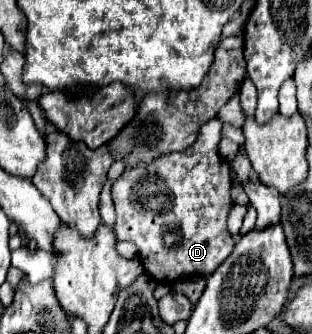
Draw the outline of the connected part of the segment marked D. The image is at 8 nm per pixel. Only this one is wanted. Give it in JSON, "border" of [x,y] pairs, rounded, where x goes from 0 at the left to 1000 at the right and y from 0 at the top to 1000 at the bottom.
{"border":[[[670,359],[644,383],[638,413],[593,455],[554,455],[529,479],[497,479],[490,491],[446,491],[433,503],[401,503],[388,533],[362,551],[356,587],[375,635],[369,701],[375,719],[426,725],[446,743],[446,778],[465,814],[497,844],[561,844],[567,832],[638,820],[670,826],[747,749],[753,719],[728,689],[728,647],[747,623],[734,563],[740,563],[740,497],[702,467],[696,431],[708,419],[708,365]]]}

